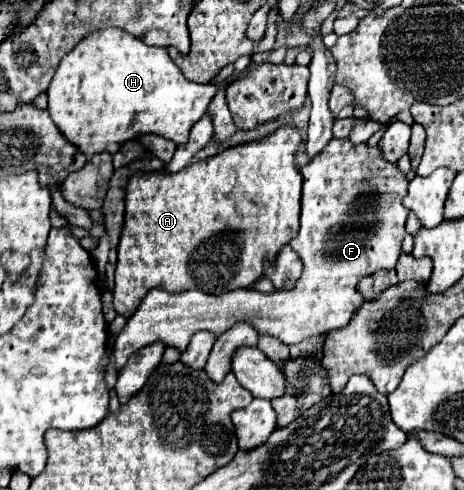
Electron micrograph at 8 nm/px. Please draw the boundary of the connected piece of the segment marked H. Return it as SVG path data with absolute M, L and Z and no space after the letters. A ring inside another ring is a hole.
M107 27L97 29L95 33L89 33L71 49L59 63L47 95L49 95L49 115L59 127L59 131L87 157L95 153L115 153L125 141L131 141L137 135L143 133L155 133L159 137L171 139L177 145L185 143L189 137L191 127L205 115L207 105L219 85L199 85L193 81L187 81L183 77L181 69L171 61L165 47L149 47L141 39L129 35L123 29Z

